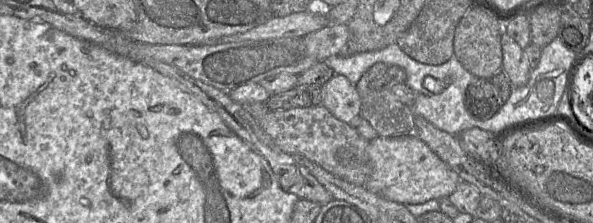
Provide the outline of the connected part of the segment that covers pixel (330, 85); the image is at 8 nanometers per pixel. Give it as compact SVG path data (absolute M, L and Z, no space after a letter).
M333 76L321 87L321 104L337 119L350 124L360 115L361 100L356 86L345 76Z

